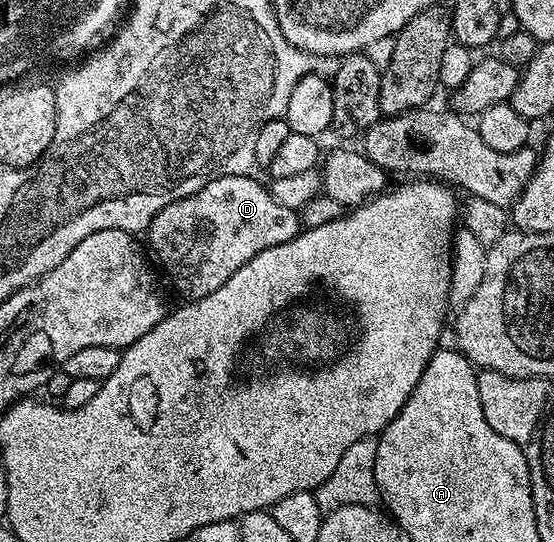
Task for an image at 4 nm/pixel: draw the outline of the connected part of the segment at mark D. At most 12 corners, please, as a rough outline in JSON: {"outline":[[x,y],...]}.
{"outline":[[254,176],[212,178],[150,221],[193,300],[292,241],[299,211]]}

